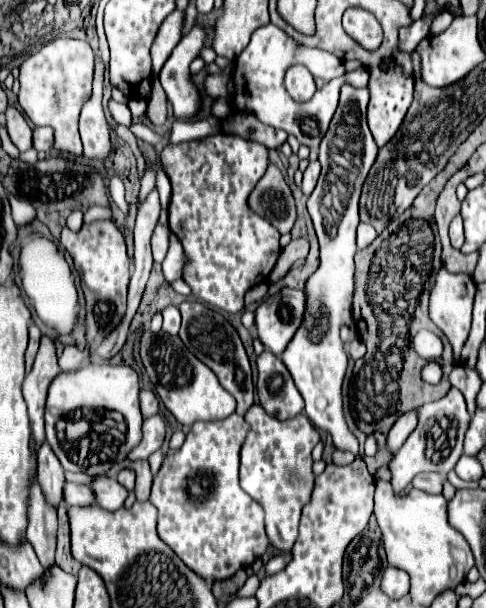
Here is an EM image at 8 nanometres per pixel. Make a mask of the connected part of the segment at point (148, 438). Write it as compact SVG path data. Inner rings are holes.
M160 415L150 417L142 423L142 441L128 453L128 461L136 459L148 459L154 451L158 451L164 443L164 433L166 433L166 423L162 421Z

